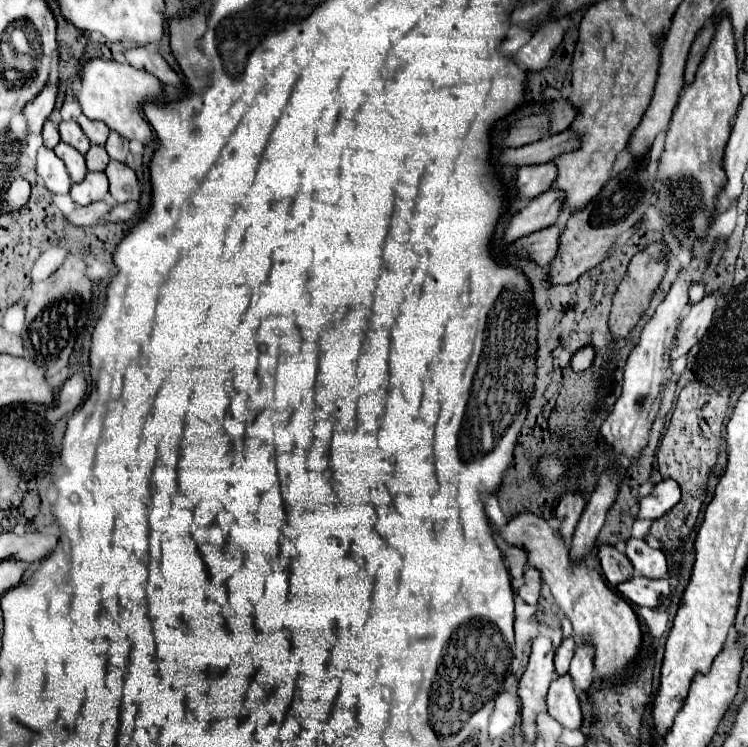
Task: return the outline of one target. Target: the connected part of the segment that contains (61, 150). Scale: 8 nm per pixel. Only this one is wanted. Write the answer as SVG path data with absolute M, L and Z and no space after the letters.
M62 141L54 147L54 153L66 163L66 169L68 169L72 183L80 183L84 179L84 175L88 173L86 163L84 163L84 155L80 155L72 145L62 143Z

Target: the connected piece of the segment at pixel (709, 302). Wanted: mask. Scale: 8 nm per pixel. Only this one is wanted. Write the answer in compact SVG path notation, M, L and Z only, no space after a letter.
M714 291L712 295L706 295L700 303L688 309L686 317L680 323L680 331L676 333L676 351L672 351L672 361L676 361L680 355L686 355L690 347L702 339L702 335L712 325L712 315L720 297L722 293Z

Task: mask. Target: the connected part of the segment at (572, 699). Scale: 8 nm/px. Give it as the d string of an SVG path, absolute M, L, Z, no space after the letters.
M570 673L552 681L548 691L548 713L566 729L580 729L582 713Z

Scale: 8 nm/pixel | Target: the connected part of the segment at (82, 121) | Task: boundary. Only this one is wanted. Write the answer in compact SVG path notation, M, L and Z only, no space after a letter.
M80 115L80 117L78 117L78 125L82 127L82 131L84 131L86 137L90 139L90 143L96 143L96 145L104 145L104 143L106 143L108 133L110 133L110 129L108 129L106 123L102 123L102 121L92 121L92 119Z

